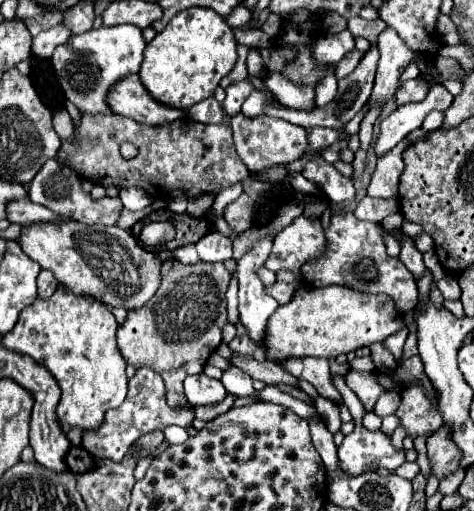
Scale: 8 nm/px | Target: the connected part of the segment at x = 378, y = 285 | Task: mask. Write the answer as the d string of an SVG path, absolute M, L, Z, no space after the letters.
M338 213L332 215L328 231L328 251L316 263L308 263L304 267L304 279L314 287L328 285L346 285L362 293L384 293L390 295L396 303L396 309L402 315L410 313L418 303L418 289L412 283L412 273L402 265L398 257L390 257L386 253L382 235L378 225L360 221L354 213Z

